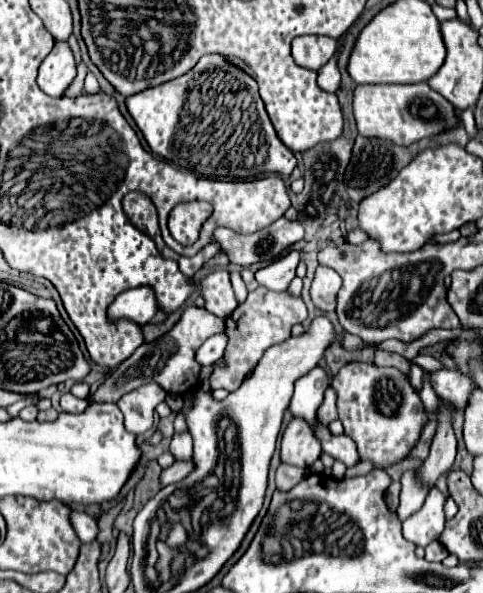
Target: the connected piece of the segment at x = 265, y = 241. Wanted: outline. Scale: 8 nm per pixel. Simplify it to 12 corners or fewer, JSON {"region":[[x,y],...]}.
{"region":[[279,217],[241,235],[217,227],[213,239],[231,263],[249,267],[277,259],[301,241],[299,221]]}

